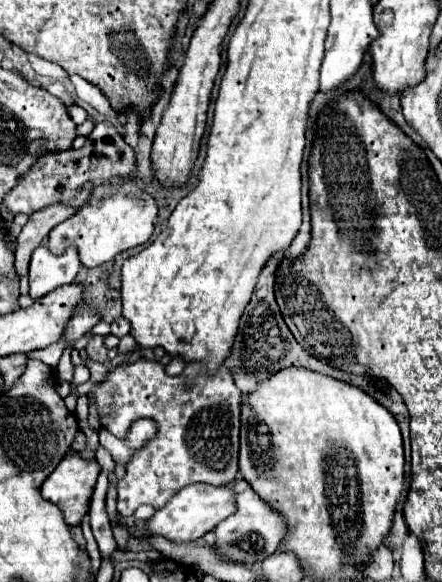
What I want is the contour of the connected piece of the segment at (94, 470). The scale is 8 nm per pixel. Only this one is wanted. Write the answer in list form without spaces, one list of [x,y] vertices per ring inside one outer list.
[[[77,453],[61,459],[55,471],[39,487],[43,499],[57,505],[67,525],[79,525],[87,513],[89,497],[99,475],[97,461],[83,461]]]

